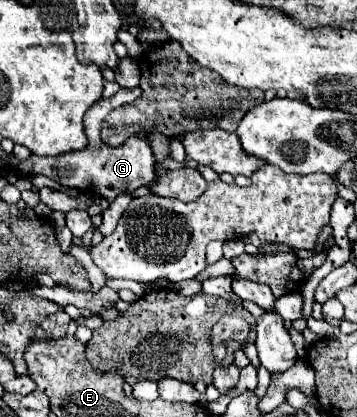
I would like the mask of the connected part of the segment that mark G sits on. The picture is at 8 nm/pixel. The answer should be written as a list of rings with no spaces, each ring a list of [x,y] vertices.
[[[136,87],[136,89],[120,89],[110,99],[102,99],[86,115],[86,135],[88,135],[90,143],[84,151],[72,151],[68,155],[58,155],[56,159],[30,155],[24,163],[20,163],[20,167],[18,167],[20,173],[22,175],[30,175],[30,173],[46,175],[46,177],[54,179],[56,183],[60,183],[62,187],[78,189],[78,191],[84,191],[86,195],[100,195],[108,203],[112,203],[120,193],[132,193],[138,187],[148,185],[154,179],[154,155],[148,145],[148,133],[136,133],[136,135],[128,137],[120,147],[110,147],[100,139],[100,125],[106,119],[106,115],[120,105],[132,103],[140,95],[142,95],[142,89]]]

